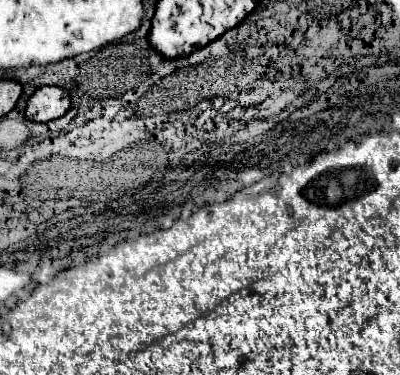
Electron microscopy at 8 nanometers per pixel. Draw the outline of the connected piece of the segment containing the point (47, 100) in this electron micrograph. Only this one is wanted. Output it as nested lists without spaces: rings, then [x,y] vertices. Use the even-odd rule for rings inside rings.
[[[40,86],[26,102],[24,116],[32,122],[50,122],[60,118],[70,108],[70,96],[58,86]]]

